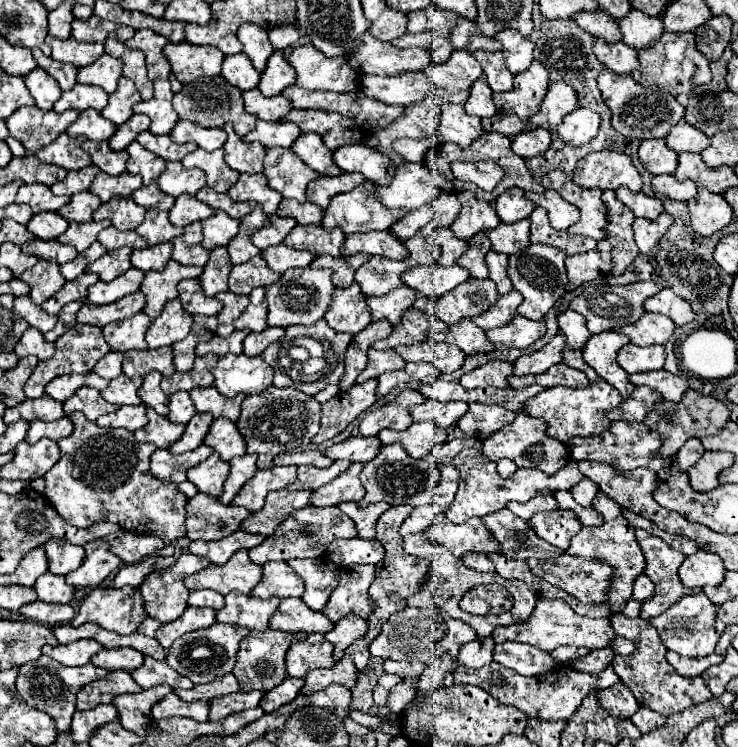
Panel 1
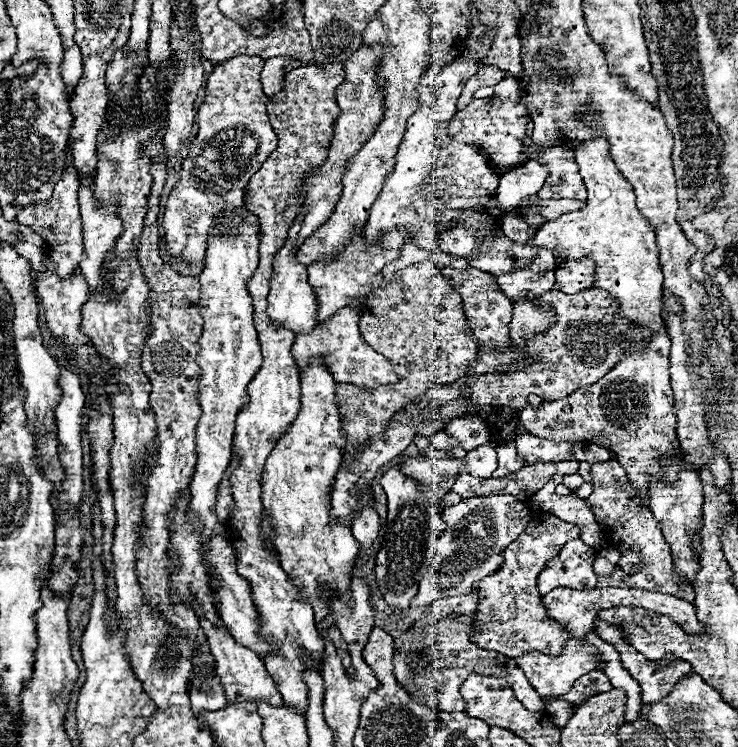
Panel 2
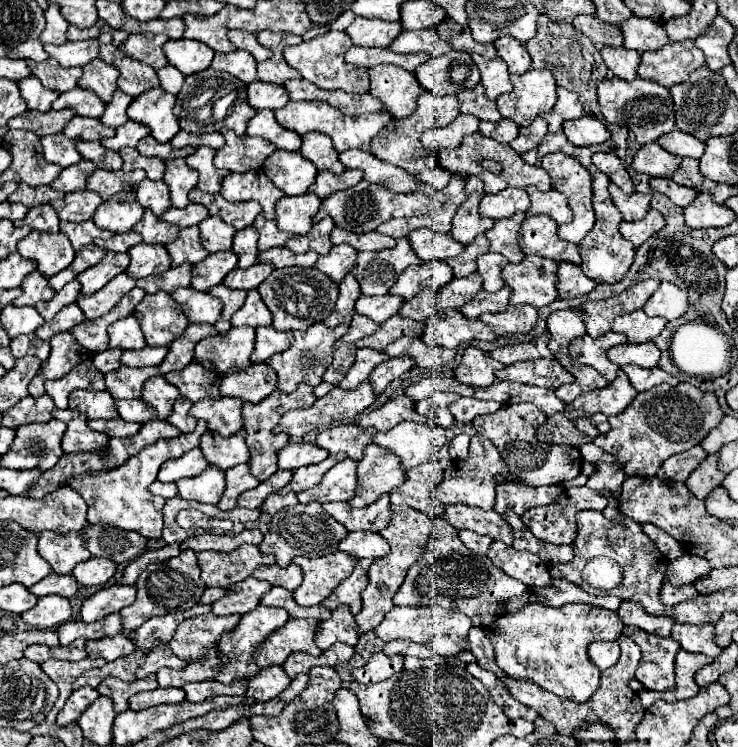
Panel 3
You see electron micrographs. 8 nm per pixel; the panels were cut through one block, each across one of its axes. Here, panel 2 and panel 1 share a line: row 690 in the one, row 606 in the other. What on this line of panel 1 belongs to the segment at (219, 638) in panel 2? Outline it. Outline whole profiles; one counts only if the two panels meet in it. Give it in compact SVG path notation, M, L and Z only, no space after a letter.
M230 592L226 596L226 606L218 610L218 622L244 626L248 630L266 630L270 616L276 612L280 600L256 600L254 596L242 596L240 592Z

